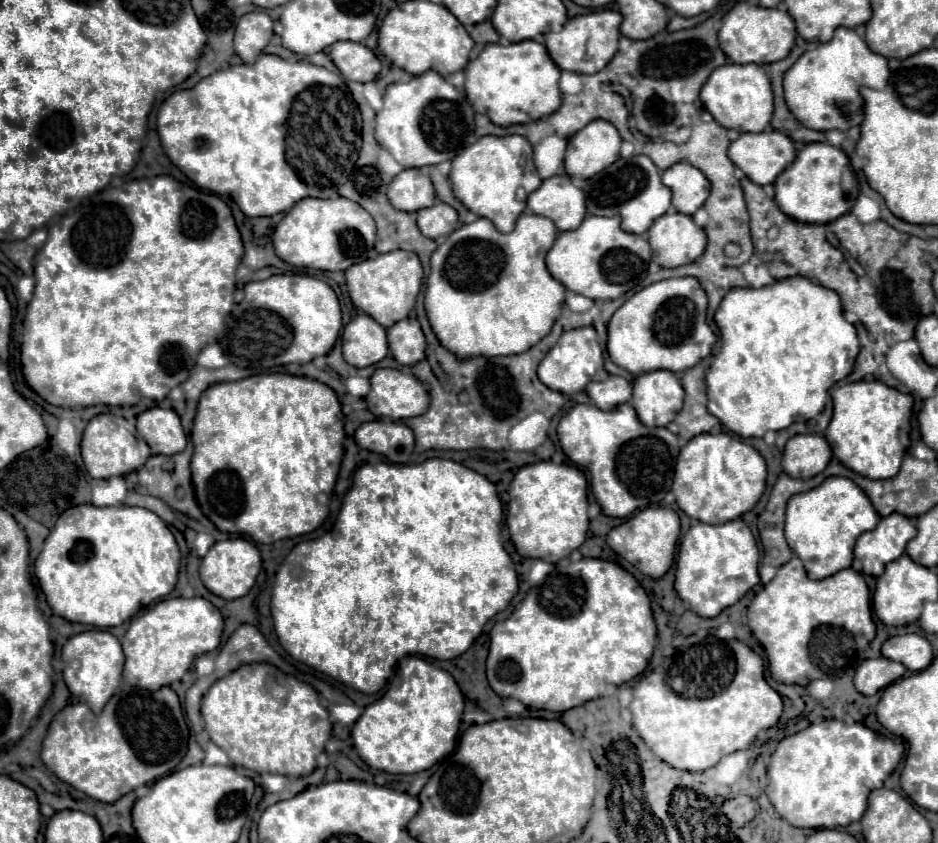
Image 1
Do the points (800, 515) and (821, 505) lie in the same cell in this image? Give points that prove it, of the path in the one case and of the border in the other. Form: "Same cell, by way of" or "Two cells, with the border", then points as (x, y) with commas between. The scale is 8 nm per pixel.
Same cell, by way of (807, 516)

